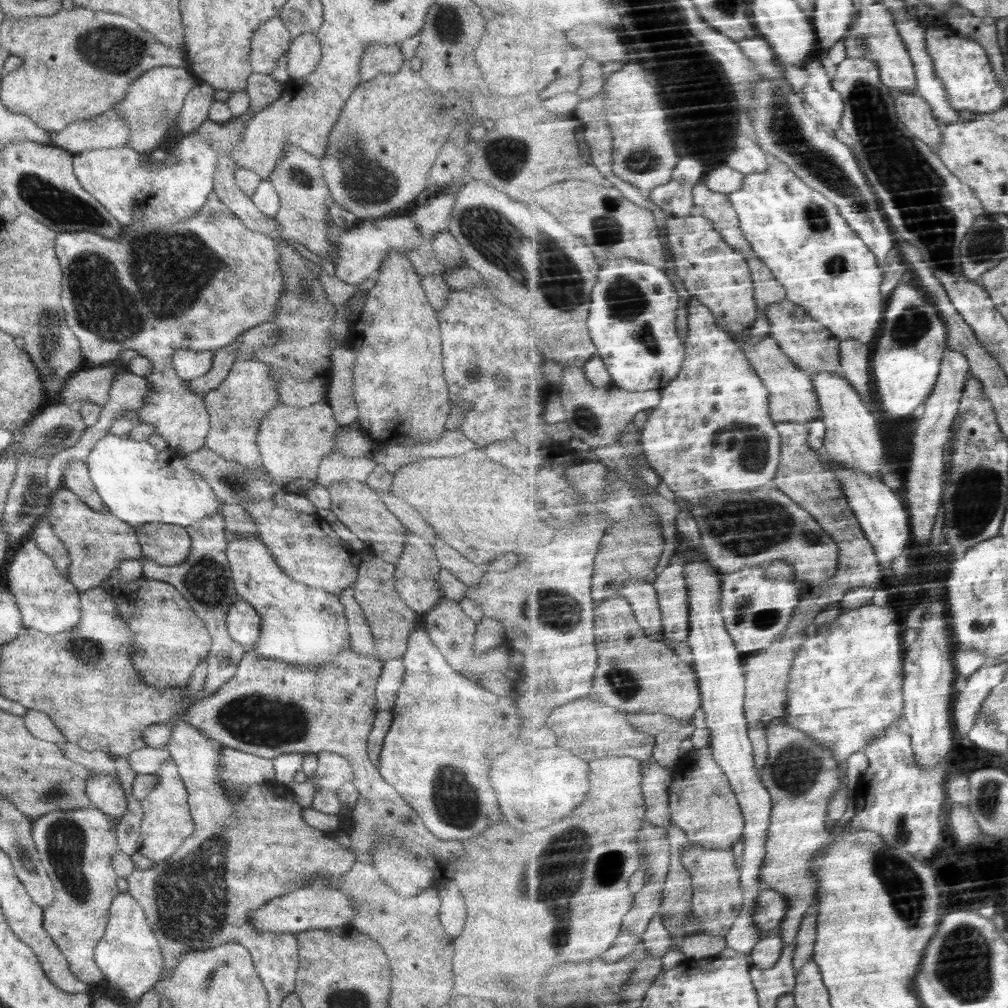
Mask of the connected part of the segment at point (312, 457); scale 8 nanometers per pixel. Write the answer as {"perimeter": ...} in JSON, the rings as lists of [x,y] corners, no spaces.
{"perimeter":[[[328,402],[298,408],[279,403],[260,420],[258,448],[264,468],[285,492],[307,495],[318,485],[318,466],[323,456],[334,450],[334,438],[339,424]]]}

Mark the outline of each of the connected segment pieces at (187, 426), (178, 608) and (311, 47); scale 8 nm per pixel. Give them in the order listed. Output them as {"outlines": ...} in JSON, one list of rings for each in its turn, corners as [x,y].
{"outlines":[[[[212,191],[208,198],[206,198],[204,207],[197,213],[197,216],[191,217],[186,222],[180,222],[180,224],[174,224],[174,226],[158,226],[158,224],[132,224],[130,228],[130,234],[128,230],[124,232],[122,240],[120,242],[112,242],[112,240],[104,240],[104,236],[100,234],[94,234],[94,232],[86,231],[74,231],[74,232],[59,232],[56,237],[56,258],[60,262],[60,268],[62,268],[62,308],[64,308],[66,324],[68,328],[74,332],[74,336],[79,340],[80,348],[83,356],[83,360],[86,367],[100,367],[110,360],[116,360],[118,354],[122,350],[136,350],[138,354],[145,356],[152,363],[152,372],[144,376],[144,380],[150,383],[150,394],[144,402],[144,406],[138,410],[137,415],[142,421],[142,424],[152,424],[156,427],[156,434],[160,434],[162,438],[168,442],[168,447],[173,449],[178,454],[185,455],[192,451],[198,451],[198,449],[204,447],[206,444],[206,435],[210,431],[209,414],[204,406],[204,398],[202,396],[196,396],[190,388],[188,388],[188,381],[182,380],[176,376],[176,370],[172,366],[172,353],[176,349],[192,349],[196,351],[214,351],[222,347],[226,347],[231,344],[236,337],[245,330],[254,328],[263,322],[268,322],[276,316],[278,312],[278,304],[280,304],[280,298],[284,296],[286,292],[285,277],[282,269],[280,269],[280,251],[278,251],[278,241],[272,240],[270,235],[266,233],[258,233],[251,231],[250,228],[242,224],[240,221],[218,198],[218,194]]],[[[108,576],[99,585],[114,599],[118,615],[133,633],[135,652],[133,664],[141,680],[153,688],[185,688],[192,671],[201,659],[207,659],[211,637],[188,601],[171,584],[160,580],[138,578],[120,584],[116,576]]],[[[306,32],[293,37],[288,50],[286,72],[290,79],[303,79],[314,72],[321,59],[321,46],[317,34]]]]}

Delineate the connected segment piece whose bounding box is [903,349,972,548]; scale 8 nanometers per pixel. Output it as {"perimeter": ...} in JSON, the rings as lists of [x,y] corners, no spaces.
{"perimeter":[[[949,349],[943,360],[941,375],[933,395],[923,406],[924,415],[917,422],[915,443],[913,444],[912,461],[909,472],[904,480],[904,499],[906,508],[910,511],[912,523],[912,544],[926,548],[932,538],[932,530],[936,524],[938,510],[942,506],[945,488],[944,451],[951,442],[952,430],[956,418],[960,414],[966,382],[970,377],[970,359],[960,352]]]}

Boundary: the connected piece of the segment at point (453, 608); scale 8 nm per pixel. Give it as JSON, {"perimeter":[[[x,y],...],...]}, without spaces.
{"perimeter":[[[442,596],[440,600],[427,611],[421,615],[422,627],[426,630],[428,637],[432,640],[433,646],[438,648],[440,654],[454,670],[462,674],[460,670],[470,670],[466,676],[472,676],[472,672],[482,672],[488,670],[488,662],[482,658],[474,658],[472,646],[475,641],[475,633],[477,625],[470,619],[470,616],[462,610],[459,602]]]}

